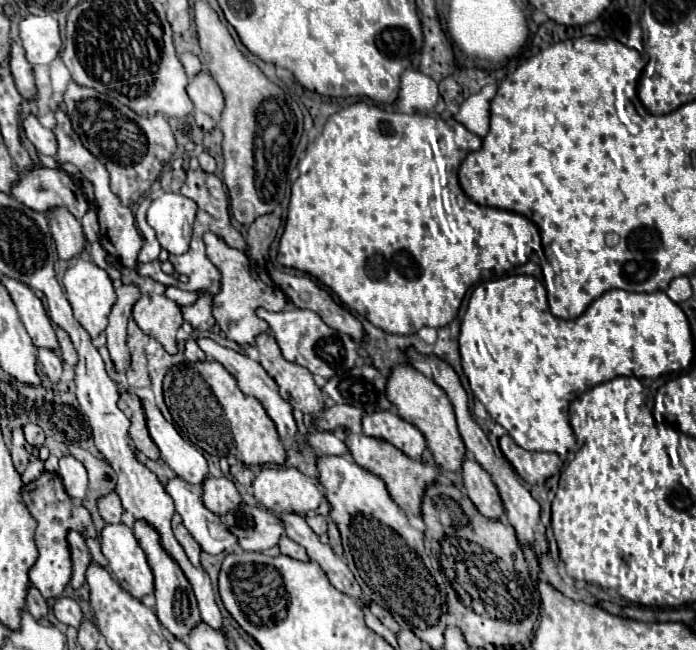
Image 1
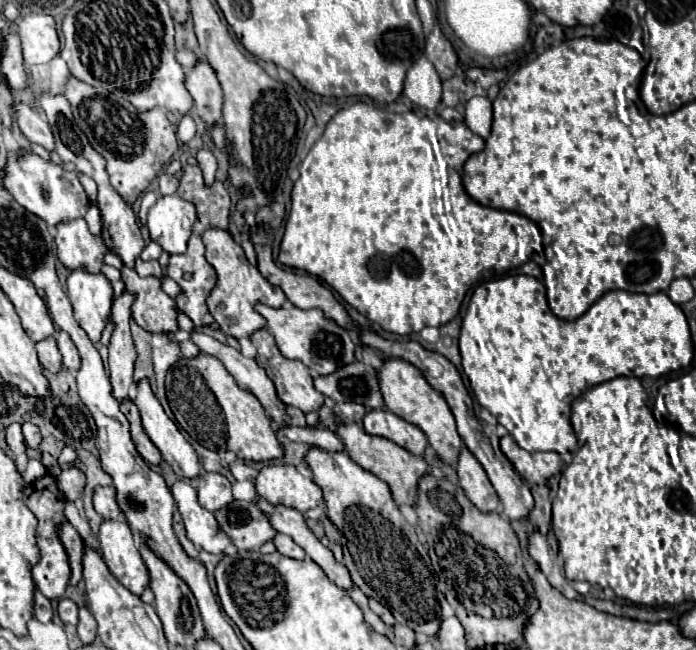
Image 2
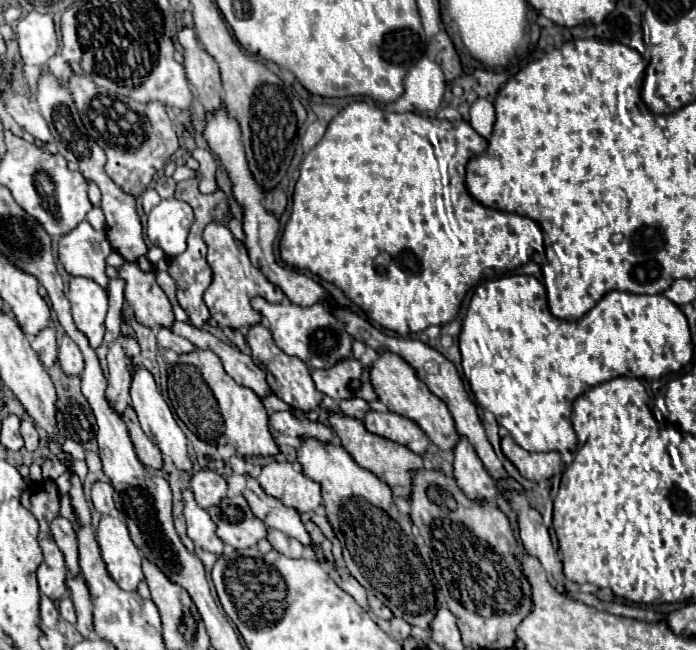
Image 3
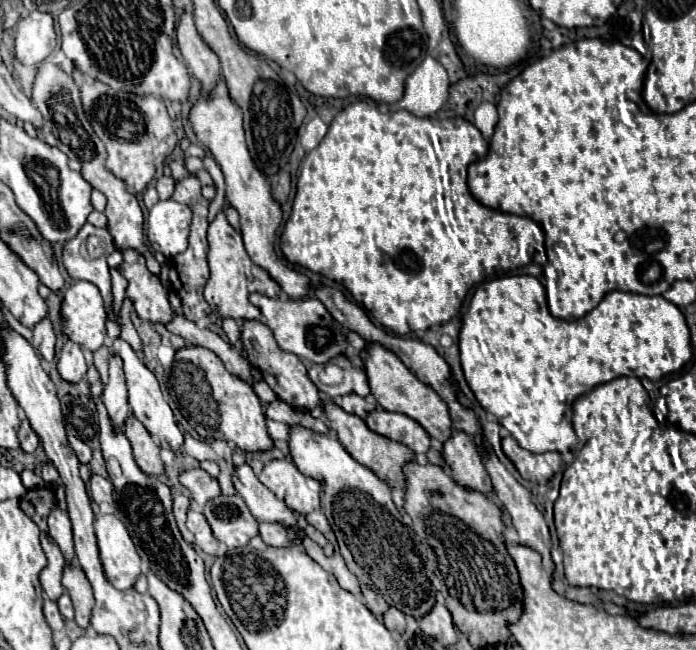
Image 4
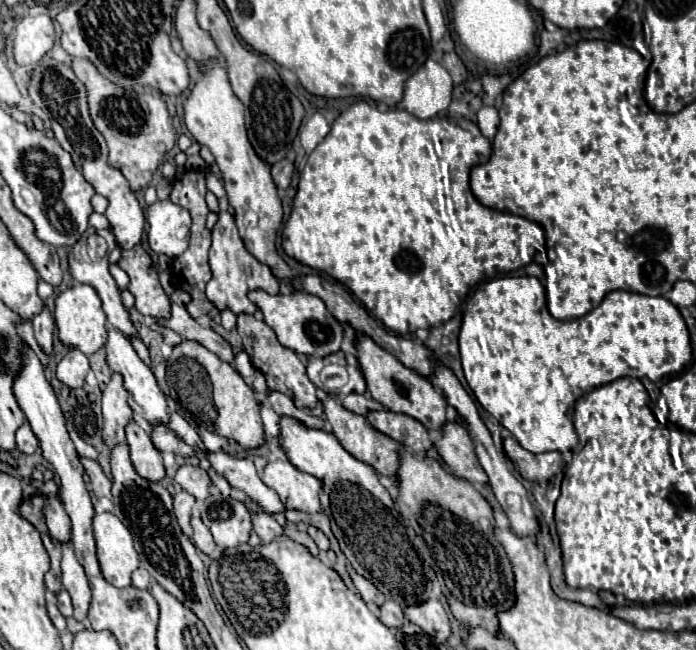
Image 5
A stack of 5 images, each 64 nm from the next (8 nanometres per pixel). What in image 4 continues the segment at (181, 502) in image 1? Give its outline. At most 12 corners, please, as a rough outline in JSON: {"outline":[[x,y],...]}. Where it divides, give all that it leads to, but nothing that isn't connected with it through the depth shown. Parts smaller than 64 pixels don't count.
{"outline":[[188,510],[188,530],[194,546],[206,554],[216,554],[220,542],[214,538],[206,516]]}

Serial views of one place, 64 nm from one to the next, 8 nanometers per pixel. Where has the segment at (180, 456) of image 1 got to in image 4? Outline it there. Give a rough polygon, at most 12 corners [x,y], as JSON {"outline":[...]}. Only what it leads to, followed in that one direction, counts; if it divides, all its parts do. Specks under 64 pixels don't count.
{"outline":[[122,338],[132,414],[162,448],[178,454],[178,428],[154,374]]}

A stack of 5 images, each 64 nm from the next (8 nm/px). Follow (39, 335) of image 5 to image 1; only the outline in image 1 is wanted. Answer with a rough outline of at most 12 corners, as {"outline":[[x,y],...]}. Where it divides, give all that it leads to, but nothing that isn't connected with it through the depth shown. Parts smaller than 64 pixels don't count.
{"outline":[[38,350],[42,370],[52,384],[60,382],[62,360],[52,350]]}

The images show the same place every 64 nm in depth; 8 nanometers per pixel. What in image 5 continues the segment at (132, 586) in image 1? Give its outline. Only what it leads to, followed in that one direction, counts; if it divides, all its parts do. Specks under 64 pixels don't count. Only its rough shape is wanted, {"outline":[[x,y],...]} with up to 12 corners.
{"outline":[[114,514],[94,516],[104,578],[130,586],[140,564],[130,530]]}

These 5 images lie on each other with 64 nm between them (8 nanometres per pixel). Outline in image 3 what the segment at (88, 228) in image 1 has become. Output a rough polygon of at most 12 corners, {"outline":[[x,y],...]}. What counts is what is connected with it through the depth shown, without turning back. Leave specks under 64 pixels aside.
{"outline":[[94,206],[86,220],[94,230],[104,230],[102,210]]}

